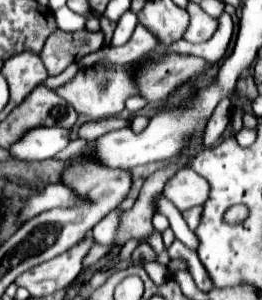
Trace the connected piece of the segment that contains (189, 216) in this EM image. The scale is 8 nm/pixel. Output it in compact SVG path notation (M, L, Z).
M193 206L193 208L185 210L185 212L183 212L183 218L185 218L185 222L189 224L189 228L195 230L197 224L199 224L199 218L201 218L201 206Z

